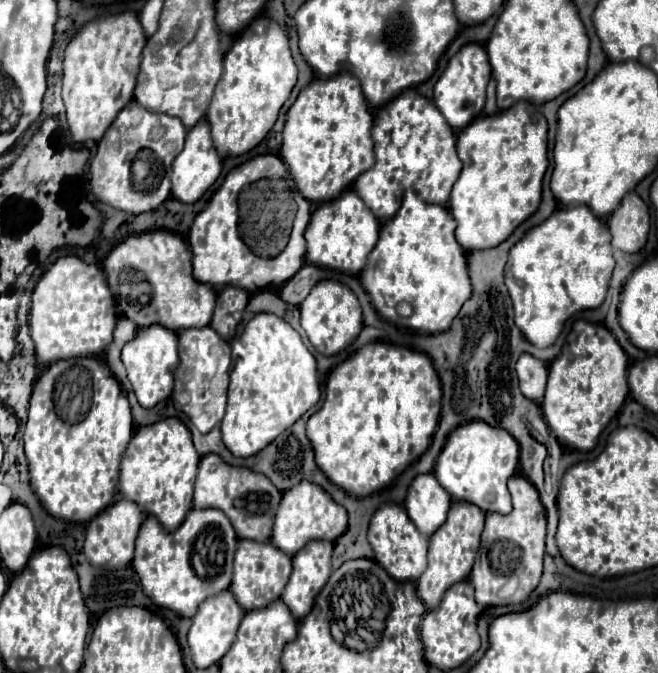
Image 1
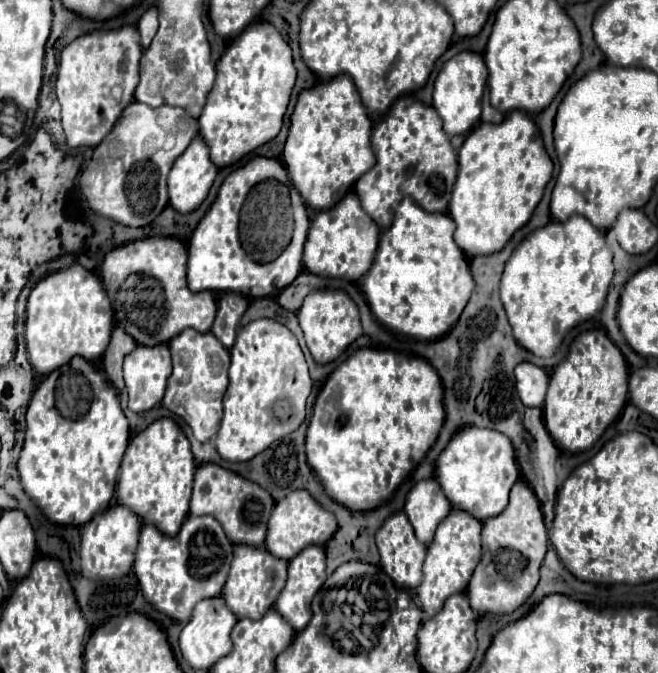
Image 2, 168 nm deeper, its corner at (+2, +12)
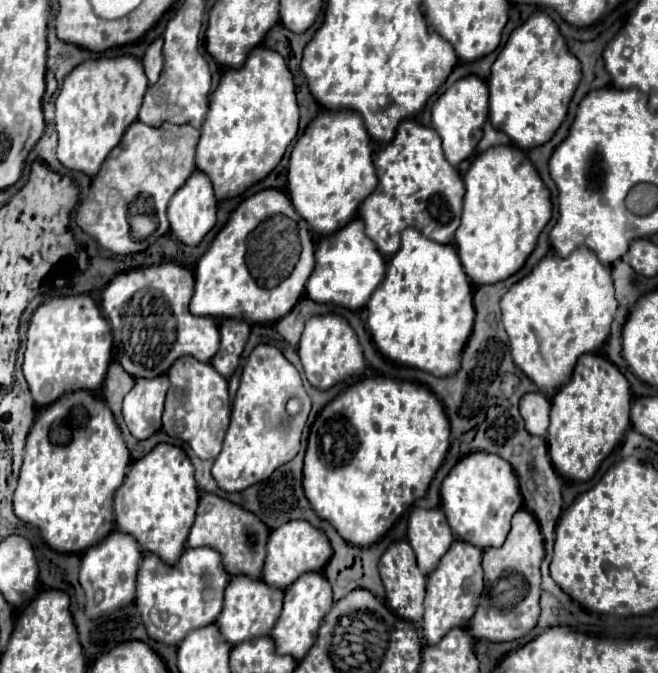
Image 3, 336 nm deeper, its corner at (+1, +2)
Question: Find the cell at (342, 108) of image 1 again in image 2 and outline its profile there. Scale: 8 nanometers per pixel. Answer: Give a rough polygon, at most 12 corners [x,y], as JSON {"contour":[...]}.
{"contour":[[349,76],[299,92],[283,146],[309,208],[333,208],[373,166]]}

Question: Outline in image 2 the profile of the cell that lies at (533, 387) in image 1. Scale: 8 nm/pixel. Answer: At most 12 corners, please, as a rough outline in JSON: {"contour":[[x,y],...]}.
{"contour":[[533,362],[515,368],[525,406],[541,408],[549,384],[545,368]]}

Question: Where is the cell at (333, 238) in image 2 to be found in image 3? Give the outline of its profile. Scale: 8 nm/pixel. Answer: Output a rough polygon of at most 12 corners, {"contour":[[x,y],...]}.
{"contour":[[352,220],[316,246],[306,296],[360,310],[386,258]]}

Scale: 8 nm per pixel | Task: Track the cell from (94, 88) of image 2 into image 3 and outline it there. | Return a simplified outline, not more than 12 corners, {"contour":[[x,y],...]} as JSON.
{"contour":[[132,56],[82,62],[56,98],[58,160],[96,176],[138,118]]}

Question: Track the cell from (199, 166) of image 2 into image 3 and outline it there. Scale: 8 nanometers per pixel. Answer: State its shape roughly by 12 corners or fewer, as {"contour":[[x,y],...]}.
{"contour":[[194,172],[168,206],[170,232],[198,246],[216,224],[212,182]]}

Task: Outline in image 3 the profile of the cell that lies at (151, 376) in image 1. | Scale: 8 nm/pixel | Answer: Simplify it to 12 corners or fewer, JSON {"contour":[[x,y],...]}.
{"contour":[[168,376],[136,380],[122,416],[136,440],[162,428]]}

